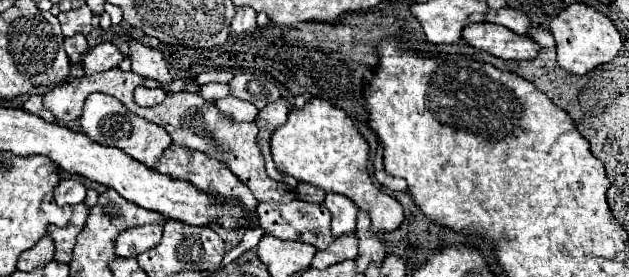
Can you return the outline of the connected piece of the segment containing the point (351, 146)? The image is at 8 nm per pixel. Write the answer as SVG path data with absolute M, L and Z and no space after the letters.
M312 99L308 101L302 109L294 109L290 115L288 115L288 121L286 125L282 125L270 139L270 147L272 147L272 157L274 157L274 163L278 167L278 171L282 175L290 175L298 181L304 181L304 183L310 183L314 187L320 187L322 191L334 191L334 193L340 193L344 197L348 197L350 201L356 203L358 209L370 213L370 231L372 233L390 233L394 229L400 227L402 219L404 219L404 211L402 211L402 205L382 193L372 181L370 181L370 175L368 175L368 143L366 139L360 135L360 131L354 127L352 119L338 107L330 105L328 101L324 99Z

